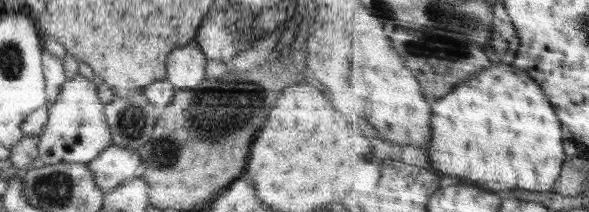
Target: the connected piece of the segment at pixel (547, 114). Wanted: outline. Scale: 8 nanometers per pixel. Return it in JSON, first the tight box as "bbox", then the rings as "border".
{"bbox":[429,61,568,192],"border":[[[501,61],[490,70],[480,72],[472,82],[465,82],[448,95],[433,103],[435,118],[434,138],[429,147],[430,165],[448,180],[464,176],[468,184],[490,184],[484,190],[502,192],[522,188],[529,191],[550,192],[556,188],[568,161],[564,140],[564,123],[556,114],[557,108],[548,98],[544,87],[524,70],[516,69],[514,62]]]}

